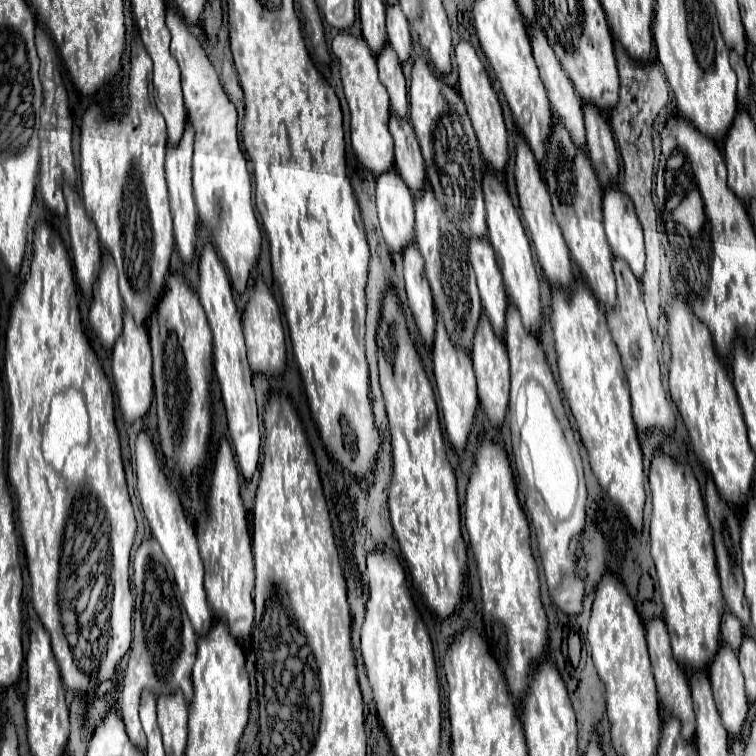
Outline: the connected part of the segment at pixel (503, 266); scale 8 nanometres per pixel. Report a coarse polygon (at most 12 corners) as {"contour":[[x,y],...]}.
{"contour":[[483,175],[489,241],[525,329],[541,321],[539,279],[521,217]]}

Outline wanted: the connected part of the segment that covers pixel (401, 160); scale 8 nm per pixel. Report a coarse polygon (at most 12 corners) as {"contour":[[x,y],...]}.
{"contour":[[391,115],[395,169],[411,191],[425,185],[423,155],[409,121]]}

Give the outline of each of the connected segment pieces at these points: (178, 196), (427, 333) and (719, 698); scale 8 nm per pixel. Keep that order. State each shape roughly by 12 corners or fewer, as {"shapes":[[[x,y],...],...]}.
{"shapes":[[[195,129],[165,157],[175,247],[193,261],[197,209],[191,193]],[[415,243],[403,257],[409,307],[425,345],[435,335],[435,305]],[[721,649],[709,679],[721,721],[737,739],[749,709],[737,651]]]}

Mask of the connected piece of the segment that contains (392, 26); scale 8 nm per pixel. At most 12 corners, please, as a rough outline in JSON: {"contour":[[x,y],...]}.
{"contour":[[399,3],[387,7],[389,45],[405,63],[411,33]]}

